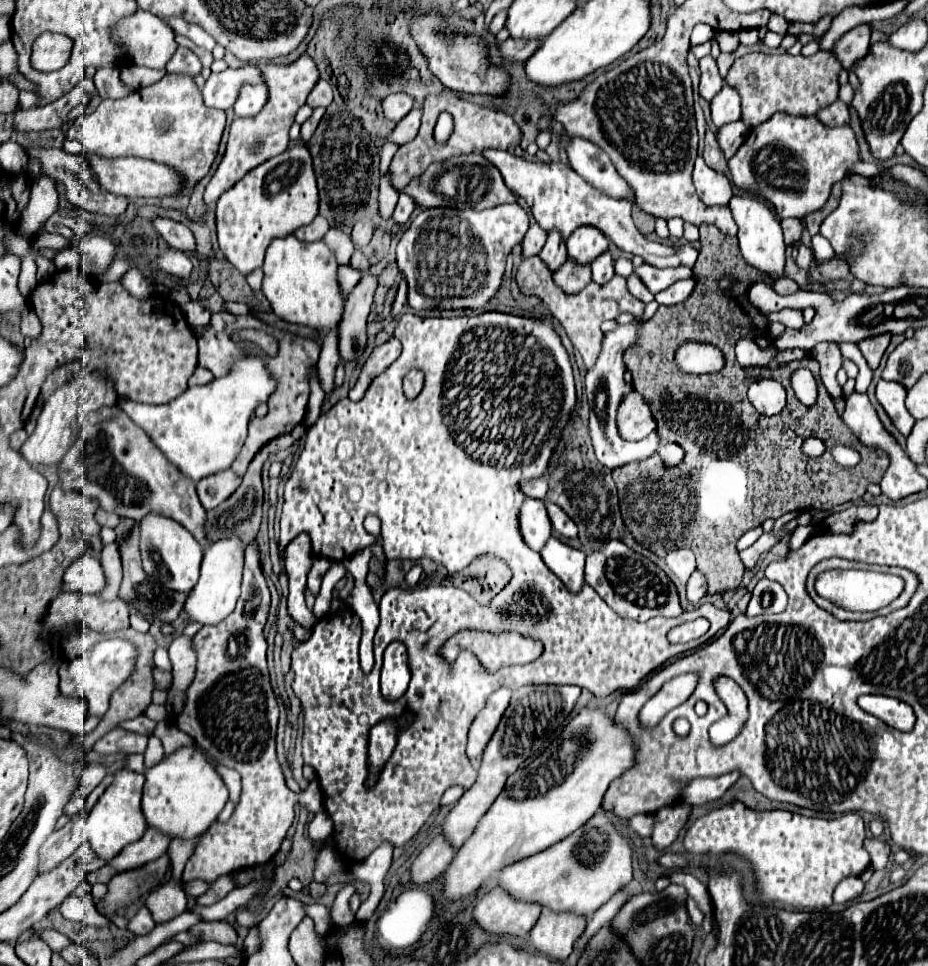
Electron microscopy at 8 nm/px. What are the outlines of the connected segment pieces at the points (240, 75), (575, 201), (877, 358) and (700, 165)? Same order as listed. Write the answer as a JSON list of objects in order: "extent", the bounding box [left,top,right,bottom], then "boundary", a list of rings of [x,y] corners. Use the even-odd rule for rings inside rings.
[{"extent":[203,64,265,110],"boundary":[[[245,64],[241,68],[227,68],[219,74],[211,74],[203,88],[203,100],[211,108],[227,110],[235,104],[241,84],[265,82],[257,64]]]},{"extent":[483,150,697,268],"boundary":[[[485,150],[483,154],[489,162],[493,162],[499,168],[505,184],[527,200],[541,228],[551,230],[555,226],[563,234],[563,238],[567,238],[577,226],[591,224],[591,226],[597,226],[607,238],[611,238],[623,252],[639,254],[651,266],[657,266],[657,268],[691,266],[693,268],[697,260],[697,250],[693,246],[663,246],[659,242],[647,240],[631,220],[631,202],[615,200],[607,194],[601,194],[601,190],[595,190],[593,186],[589,186],[571,166],[563,162],[551,162],[551,164],[527,162],[507,150]]]},{"extent":[857,334,891,370],"boundary":[[[877,334],[877,336],[869,336],[869,338],[863,338],[861,342],[857,342],[859,350],[865,354],[869,366],[873,366],[873,370],[879,366],[881,362],[881,356],[885,352],[885,348],[889,346],[889,340],[891,340],[891,334]]]},{"extent":[693,156,733,206],"boundary":[[[697,156],[697,162],[695,162],[693,186],[705,204],[721,204],[723,206],[733,196],[729,178],[725,174],[711,170],[701,156]]]}]

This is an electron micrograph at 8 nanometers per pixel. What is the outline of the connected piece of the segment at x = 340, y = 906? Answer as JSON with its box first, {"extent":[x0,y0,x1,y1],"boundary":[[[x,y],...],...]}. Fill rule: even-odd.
{"extent":[331,886,355,928],"boundary":[[[345,886],[345,888],[337,894],[337,898],[335,898],[335,902],[333,902],[331,916],[333,916],[333,922],[335,922],[339,928],[349,926],[349,924],[355,920],[353,912],[349,910],[349,898],[351,898],[353,892],[355,892],[353,886]]]}

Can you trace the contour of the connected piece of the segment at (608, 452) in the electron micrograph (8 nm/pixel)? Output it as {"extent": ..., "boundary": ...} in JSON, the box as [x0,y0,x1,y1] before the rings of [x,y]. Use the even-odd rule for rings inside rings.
{"extent":[585,300,659,468],"boundary":[[[655,300],[647,304],[647,310],[641,318],[637,318],[633,324],[621,326],[613,332],[605,334],[605,346],[601,350],[601,358],[597,360],[597,364],[593,366],[593,370],[587,372],[585,376],[585,394],[591,406],[591,414],[589,414],[589,428],[591,428],[591,438],[593,438],[593,448],[595,448],[595,456],[597,460],[607,466],[607,468],[617,468],[623,464],[629,464],[633,460],[641,460],[651,456],[655,450],[659,450],[659,438],[654,431],[652,440],[642,440],[637,442],[629,442],[621,438],[619,428],[617,428],[617,408],[623,400],[625,394],[633,390],[631,384],[627,384],[623,377],[623,350],[629,348],[631,344],[635,344],[637,340],[637,326],[639,322],[647,320],[653,316],[653,306],[659,306]]]}

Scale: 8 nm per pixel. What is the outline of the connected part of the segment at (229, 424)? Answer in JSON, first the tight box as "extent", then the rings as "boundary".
{"extent":[123,358,273,482],"boundary":[[[245,358],[233,364],[229,376],[217,378],[211,384],[185,390],[169,404],[141,404],[123,400],[127,416],[139,424],[165,458],[179,468],[181,474],[199,482],[205,476],[227,470],[243,448],[247,438],[247,424],[255,406],[267,400],[273,392],[273,378],[257,358]]]}

